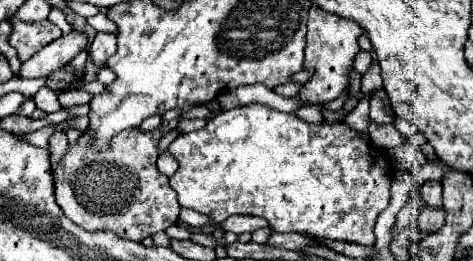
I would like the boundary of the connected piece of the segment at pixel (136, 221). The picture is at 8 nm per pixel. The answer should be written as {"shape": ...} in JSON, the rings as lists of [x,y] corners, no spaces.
{"shape":[[[78,116],[50,124],[36,132],[24,134],[22,140],[48,150],[49,138],[56,130],[72,127],[83,132],[76,144],[68,146],[68,152],[58,160],[54,170],[54,188],[56,202],[64,210],[64,214],[78,226],[88,232],[96,230],[112,230],[118,236],[128,236],[134,242],[142,242],[142,238],[164,232],[178,220],[180,206],[176,200],[176,192],[172,192],[168,184],[168,176],[160,174],[156,168],[158,158],[158,142],[162,136],[174,128],[178,128],[180,120],[162,122],[152,132],[142,132],[140,128],[126,129],[116,134],[110,142],[110,150],[94,150],[92,136],[88,132],[89,118]]]}

